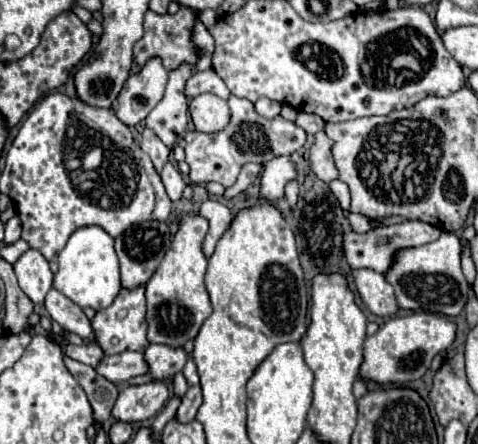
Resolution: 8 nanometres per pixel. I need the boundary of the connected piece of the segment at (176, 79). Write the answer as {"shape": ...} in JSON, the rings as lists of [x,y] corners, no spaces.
{"shape":[[[183,64],[181,68],[169,72],[169,82],[163,100],[145,118],[145,126],[151,128],[169,148],[173,148],[177,136],[187,130],[189,112],[185,98],[185,82],[191,72],[193,68],[189,64]]]}

